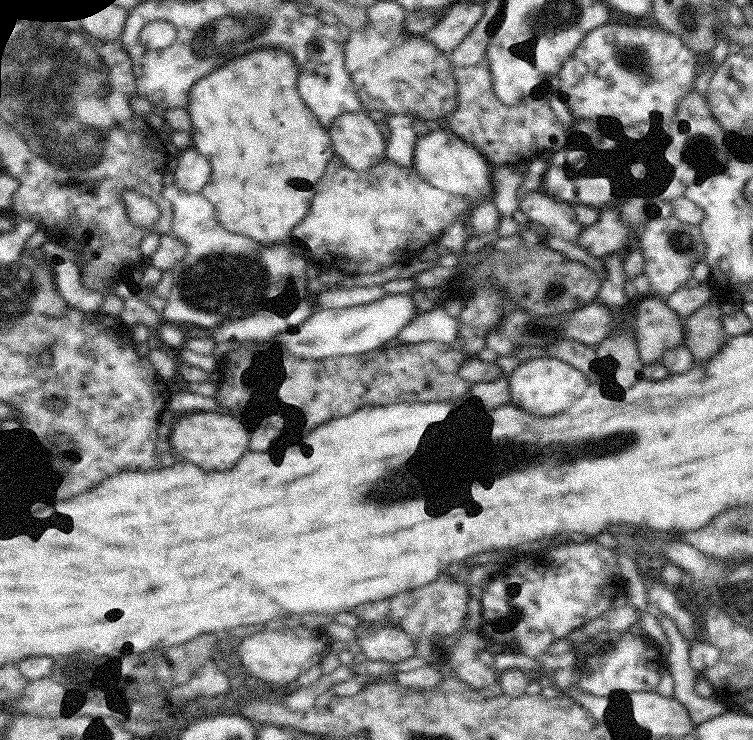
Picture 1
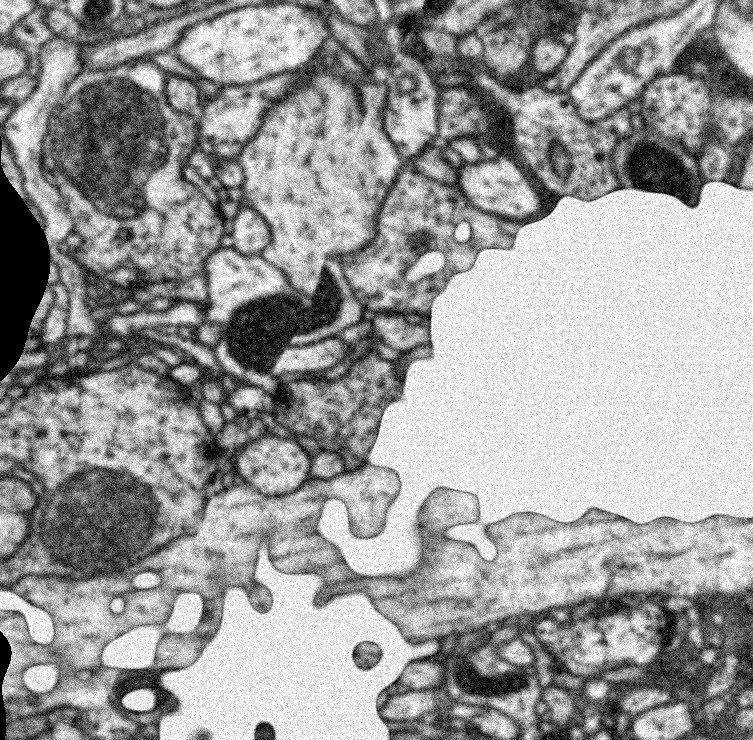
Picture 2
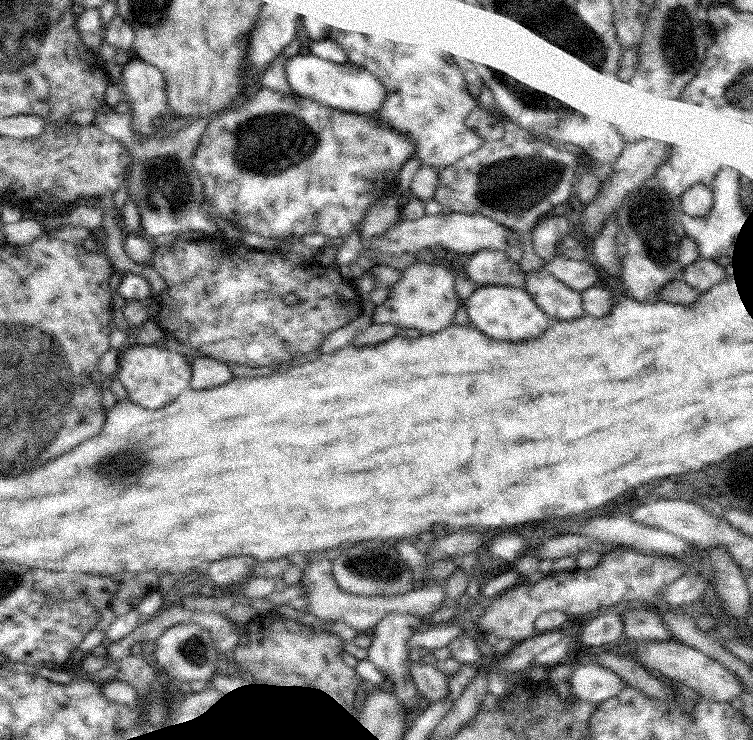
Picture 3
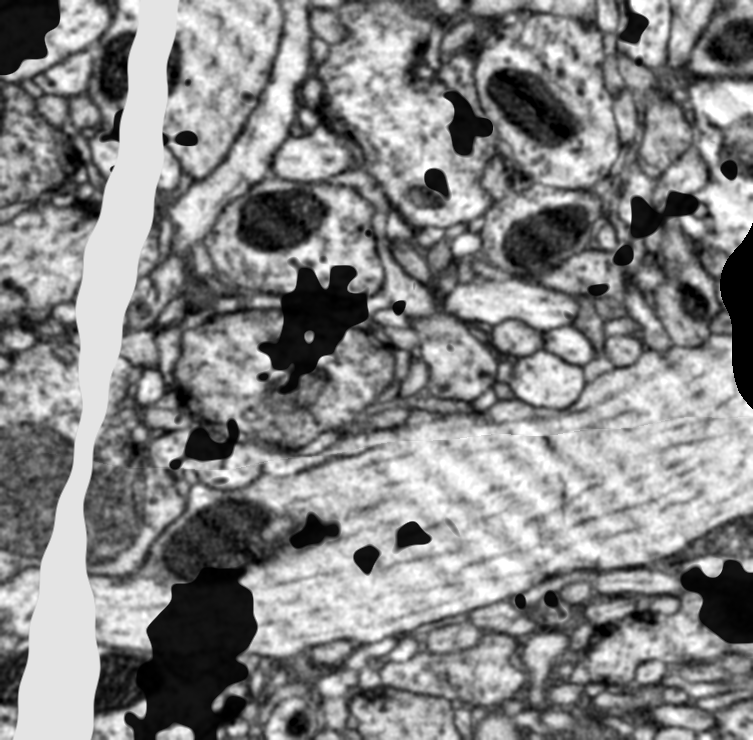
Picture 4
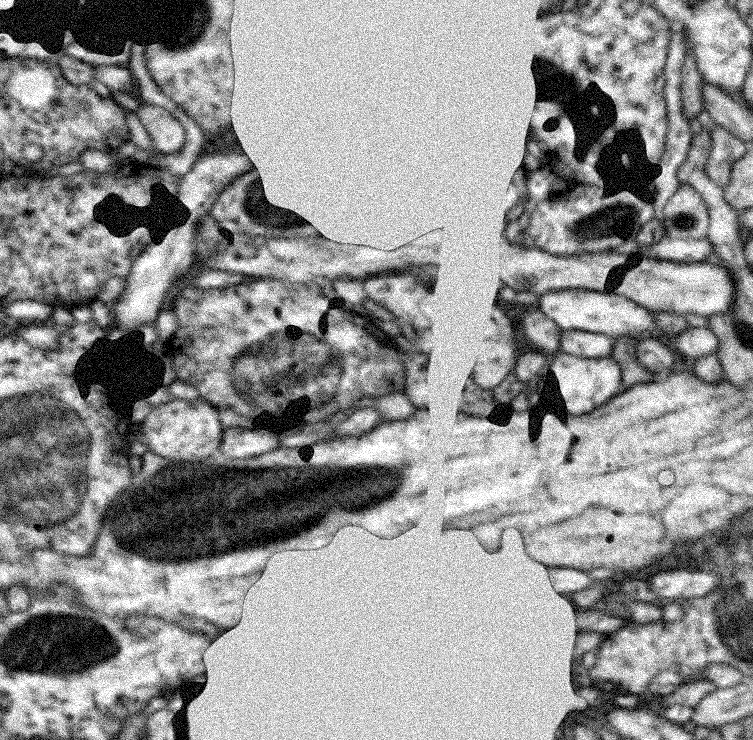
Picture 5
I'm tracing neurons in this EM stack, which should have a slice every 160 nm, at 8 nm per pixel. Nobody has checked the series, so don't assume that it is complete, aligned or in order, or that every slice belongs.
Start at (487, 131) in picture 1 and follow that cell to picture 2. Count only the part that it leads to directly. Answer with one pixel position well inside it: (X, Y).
(540, 118)

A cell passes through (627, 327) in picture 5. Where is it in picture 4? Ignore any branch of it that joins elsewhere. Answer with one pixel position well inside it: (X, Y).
(493, 301)

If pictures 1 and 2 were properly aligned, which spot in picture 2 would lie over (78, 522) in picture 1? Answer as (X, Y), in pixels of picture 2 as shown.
(117, 582)

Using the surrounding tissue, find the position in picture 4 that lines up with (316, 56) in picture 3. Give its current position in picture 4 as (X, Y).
(322, 134)

